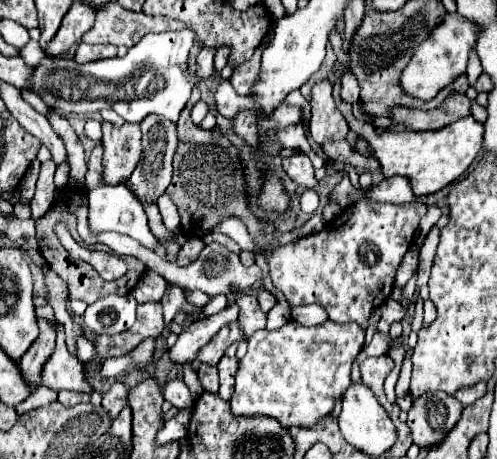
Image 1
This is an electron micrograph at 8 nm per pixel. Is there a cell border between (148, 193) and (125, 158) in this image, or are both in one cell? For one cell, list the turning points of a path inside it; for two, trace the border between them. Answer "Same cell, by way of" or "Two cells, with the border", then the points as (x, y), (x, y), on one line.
Two cells, with the border (125, 184), (127, 184), (127, 180), (132, 176), (134, 169), (136, 169), (141, 159), (142, 132), (139, 122)

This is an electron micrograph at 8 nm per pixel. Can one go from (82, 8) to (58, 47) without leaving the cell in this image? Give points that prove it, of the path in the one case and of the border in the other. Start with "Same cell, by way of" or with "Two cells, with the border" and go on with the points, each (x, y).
Same cell, by way of (70, 32)

